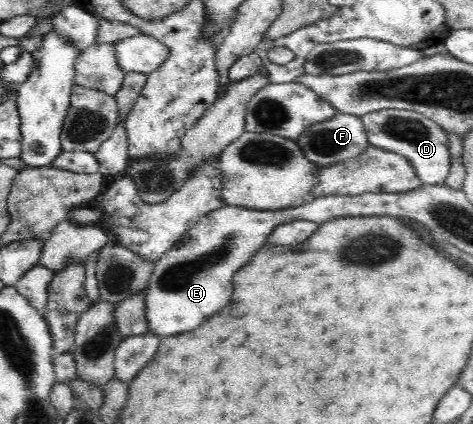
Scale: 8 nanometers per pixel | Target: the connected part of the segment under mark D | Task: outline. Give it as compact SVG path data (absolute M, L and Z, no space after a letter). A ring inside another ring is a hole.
M381 109L359 117L370 146L395 153L406 158L414 168L422 184L427 186L445 185L450 169L450 154L447 146L446 131L432 119L420 113L401 109Z

